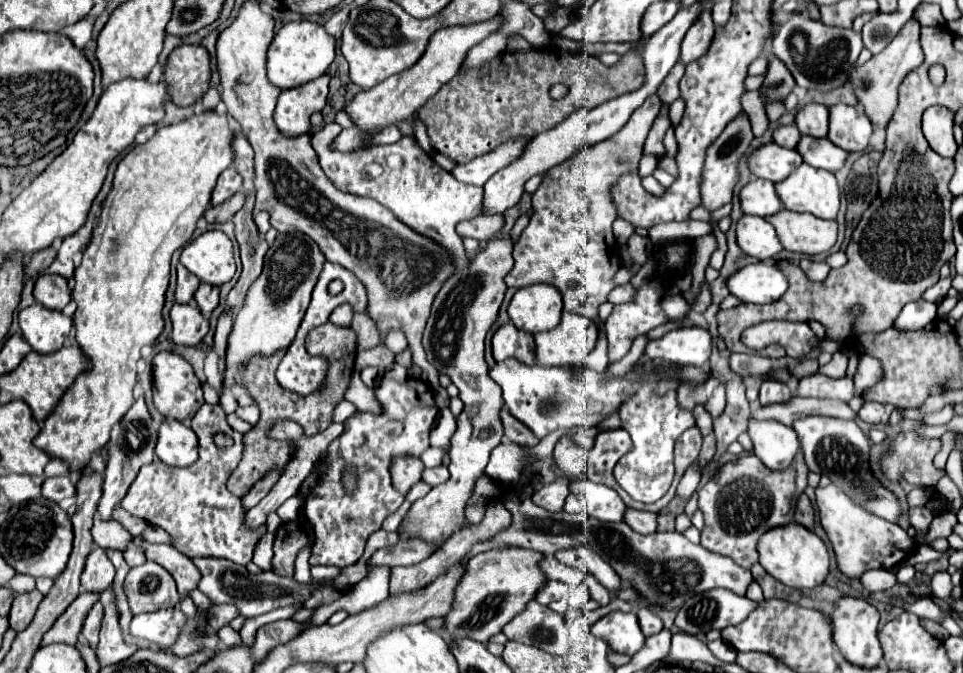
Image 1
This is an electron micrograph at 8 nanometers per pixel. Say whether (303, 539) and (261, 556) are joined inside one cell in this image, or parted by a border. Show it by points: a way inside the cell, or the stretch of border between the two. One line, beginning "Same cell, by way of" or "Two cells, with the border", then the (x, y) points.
Two cells, with the border (271, 570), (271, 562), (273, 561), (273, 556), (275, 556), (275, 534)

